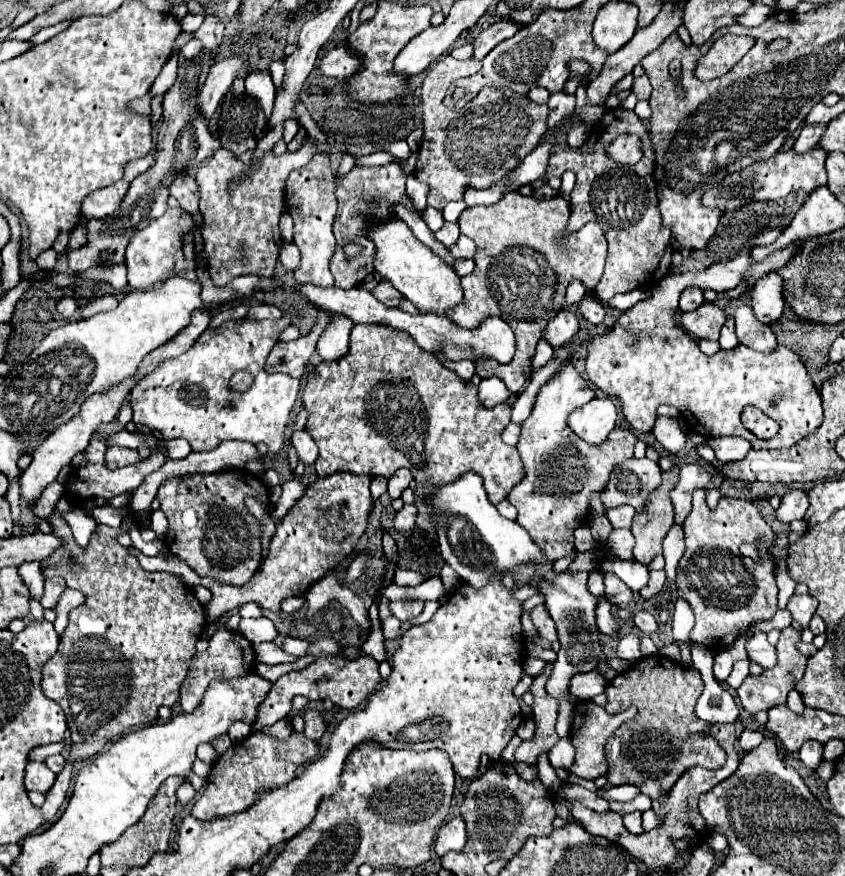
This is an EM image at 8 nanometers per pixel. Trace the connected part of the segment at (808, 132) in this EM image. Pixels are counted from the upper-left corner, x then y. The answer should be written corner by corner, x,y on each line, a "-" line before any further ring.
805,124
801,134
799,134
799,138
797,138
797,142
795,142
795,146
793,146
793,150
803,154
803,152
815,148
819,138
823,136
825,128
827,128
827,124

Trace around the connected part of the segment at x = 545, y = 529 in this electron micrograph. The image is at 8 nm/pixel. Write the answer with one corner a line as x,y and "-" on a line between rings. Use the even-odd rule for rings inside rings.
565,366
555,378
541,386
531,416
521,424
517,450
525,464
525,478
509,492
507,500
517,508
517,524
521,524
549,560
573,556
573,530
587,520
589,498
609,480
611,468
633,456
637,438
627,432
611,432
609,438
595,446
583,442
569,428
567,418
579,406
591,402
595,390
579,376
573,366
-
561,458
561,462
557,462

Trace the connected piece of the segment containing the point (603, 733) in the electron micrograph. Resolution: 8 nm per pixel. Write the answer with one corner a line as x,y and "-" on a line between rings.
581,700
575,704
575,720
573,720
573,730
571,730
571,742
575,746
575,762
573,766
569,768
571,774
579,776
579,778
585,778
585,780
595,780
599,776
605,776
607,774
607,758
605,758
605,742
609,740
609,736
625,722
629,720
631,716
635,716
637,708
631,706
627,712
623,714
607,714
603,710
603,706
597,706
593,704
591,700

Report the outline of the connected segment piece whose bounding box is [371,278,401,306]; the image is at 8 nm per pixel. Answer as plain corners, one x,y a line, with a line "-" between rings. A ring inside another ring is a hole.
385,278
381,279
375,287
375,290
371,290
371,294
373,294
379,302
391,304
391,306
397,306
397,304
399,304
399,298
401,298
401,293

